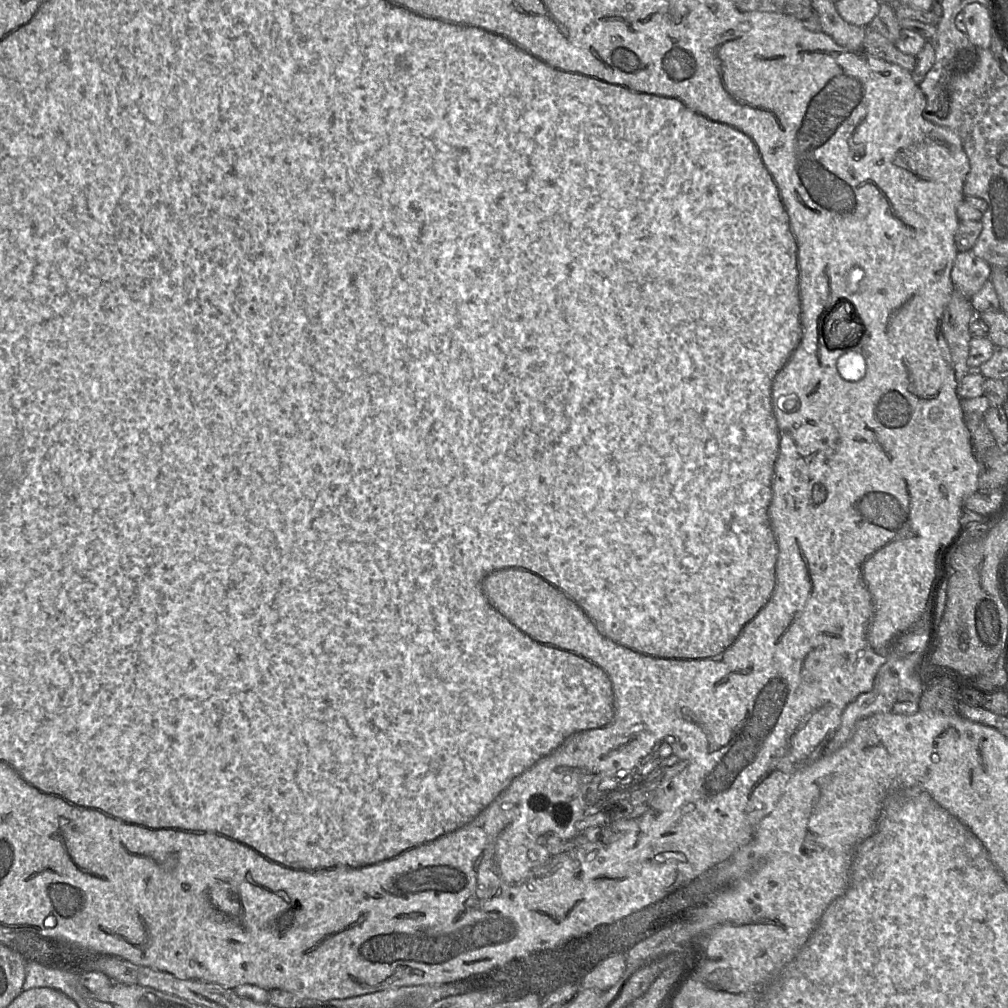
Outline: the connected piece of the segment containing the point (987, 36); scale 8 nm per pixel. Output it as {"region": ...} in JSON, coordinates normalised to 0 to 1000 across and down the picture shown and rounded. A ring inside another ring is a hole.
{"region":[[[963,3],[955,9],[958,35],[968,46],[980,49],[983,44],[985,10],[980,5]]]}

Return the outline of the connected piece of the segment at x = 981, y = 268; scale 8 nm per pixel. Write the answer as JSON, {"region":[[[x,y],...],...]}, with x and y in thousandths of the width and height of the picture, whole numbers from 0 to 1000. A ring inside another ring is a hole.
{"region":[[[964,247],[949,251],[943,268],[943,278],[947,288],[957,295],[962,297],[982,277],[982,274],[982,263],[967,254]]]}

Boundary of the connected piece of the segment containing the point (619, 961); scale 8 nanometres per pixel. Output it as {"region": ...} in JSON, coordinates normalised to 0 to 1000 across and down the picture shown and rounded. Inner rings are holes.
{"region":[[[611,945],[596,953],[576,973],[578,980],[601,983],[610,977],[621,961],[620,945]]]}

